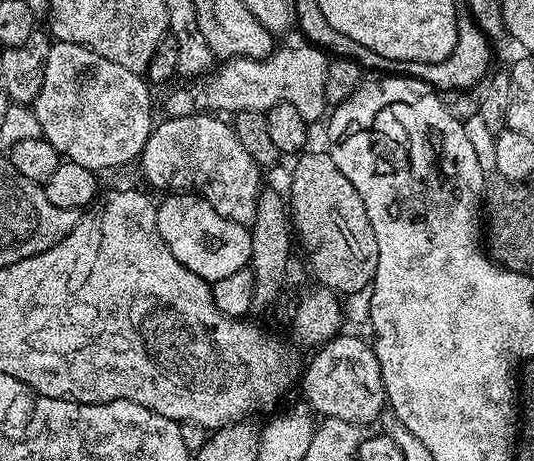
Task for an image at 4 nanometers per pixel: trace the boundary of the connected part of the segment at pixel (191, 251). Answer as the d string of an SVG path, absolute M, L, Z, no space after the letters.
M171 192L166 197L163 203L158 203L155 223L169 252L173 252L175 259L185 264L189 272L214 284L225 280L225 276L233 276L233 272L248 269L251 261L251 231L248 227L221 216L213 204L198 194Z

